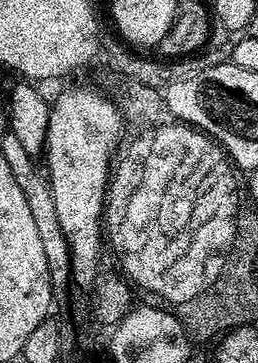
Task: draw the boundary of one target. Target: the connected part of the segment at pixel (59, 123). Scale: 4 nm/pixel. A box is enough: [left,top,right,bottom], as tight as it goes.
[44,87,124,284]

